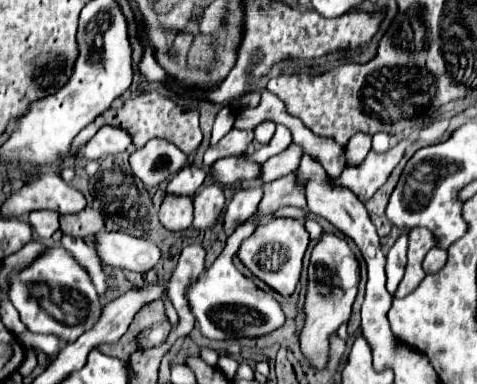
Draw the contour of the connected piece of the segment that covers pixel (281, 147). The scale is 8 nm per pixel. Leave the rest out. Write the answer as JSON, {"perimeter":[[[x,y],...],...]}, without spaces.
{"perimeter":[[[277,125],[277,131],[275,131],[275,137],[261,147],[261,151],[253,153],[253,155],[247,155],[249,161],[255,161],[255,163],[265,163],[269,157],[285,151],[287,147],[291,145],[291,131],[285,127],[285,125]]]}

